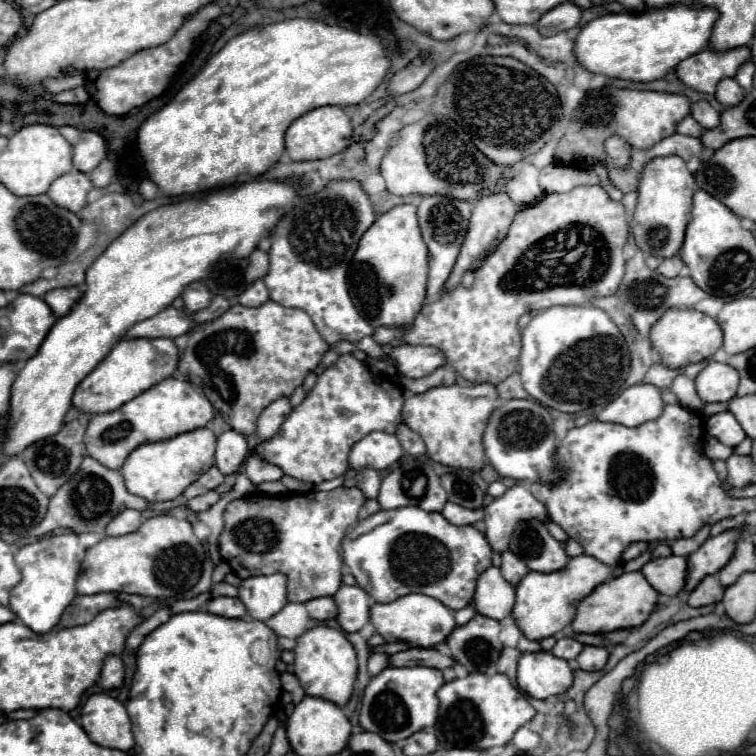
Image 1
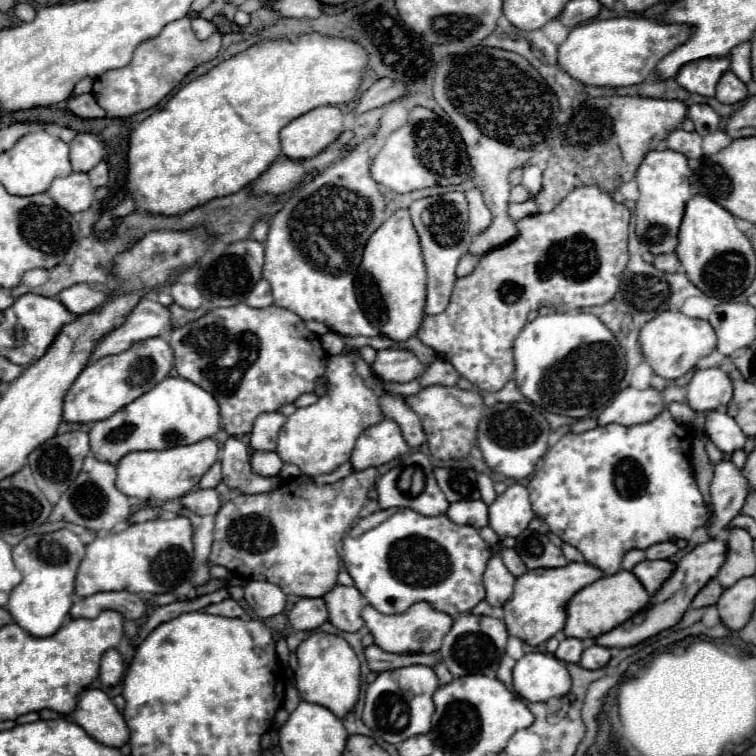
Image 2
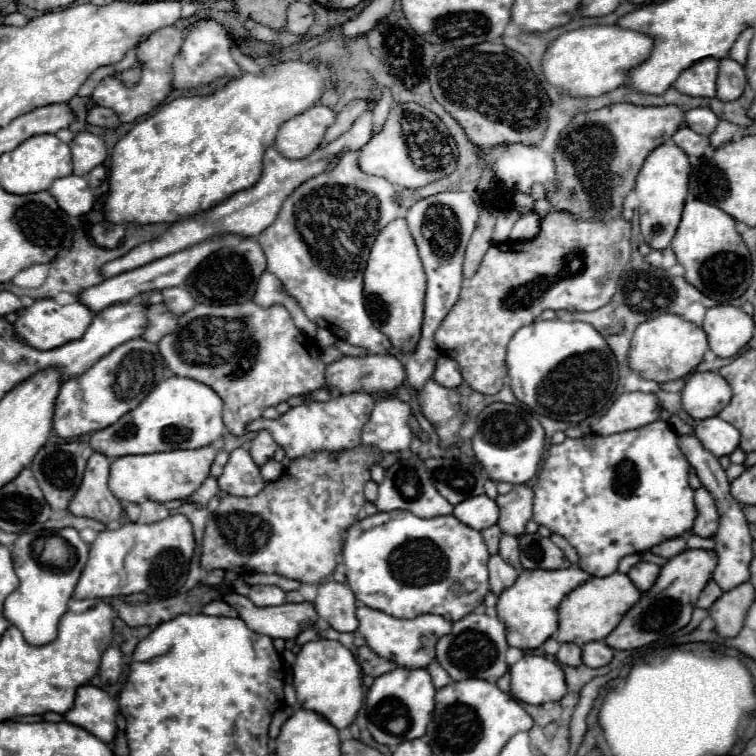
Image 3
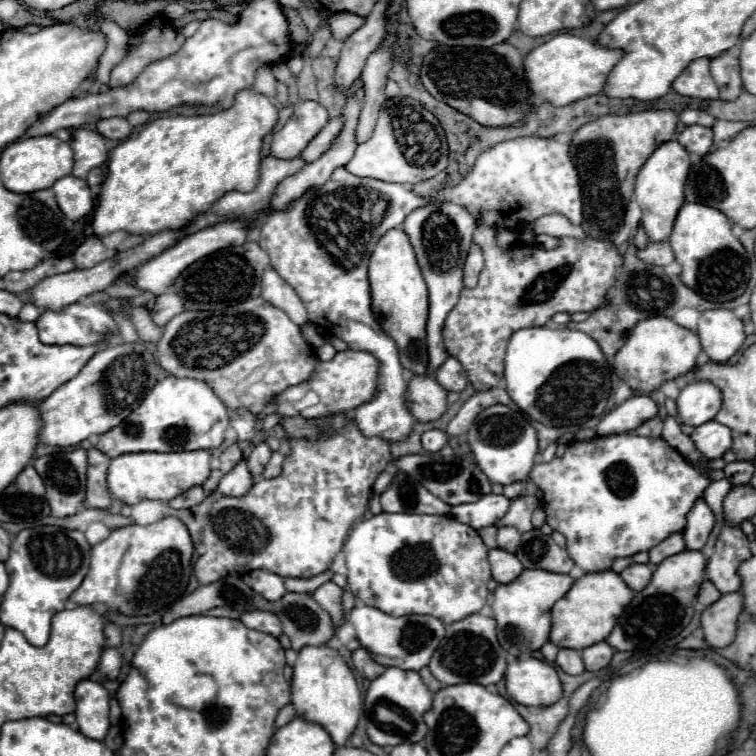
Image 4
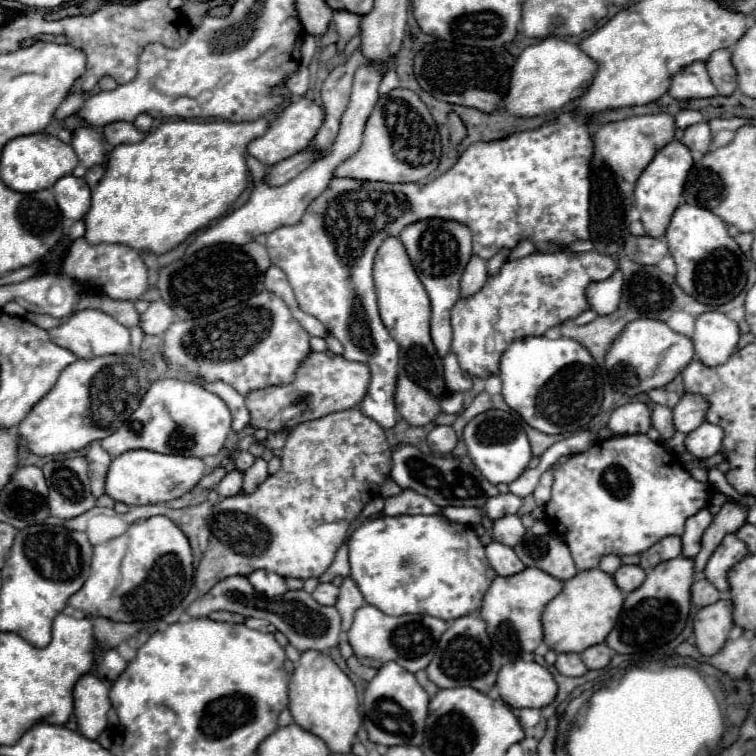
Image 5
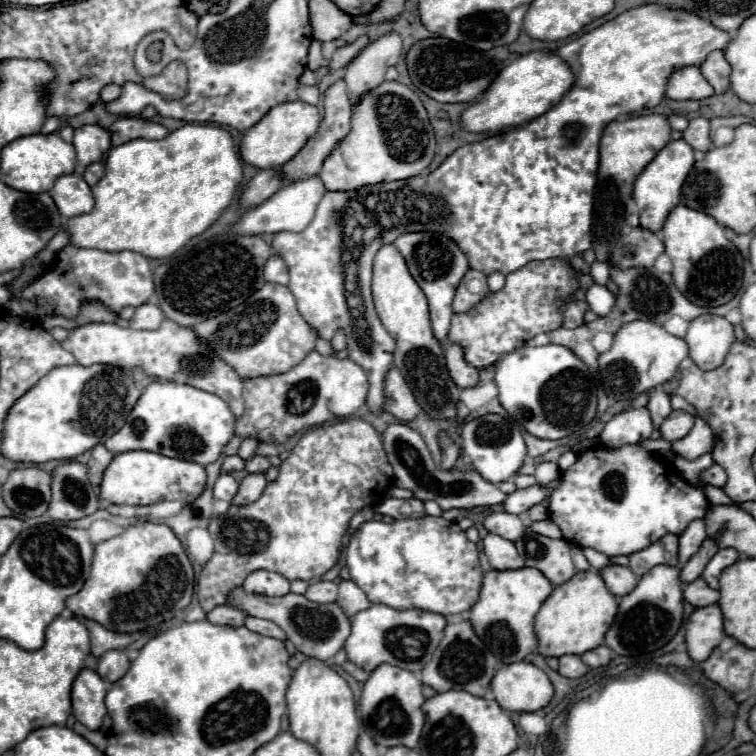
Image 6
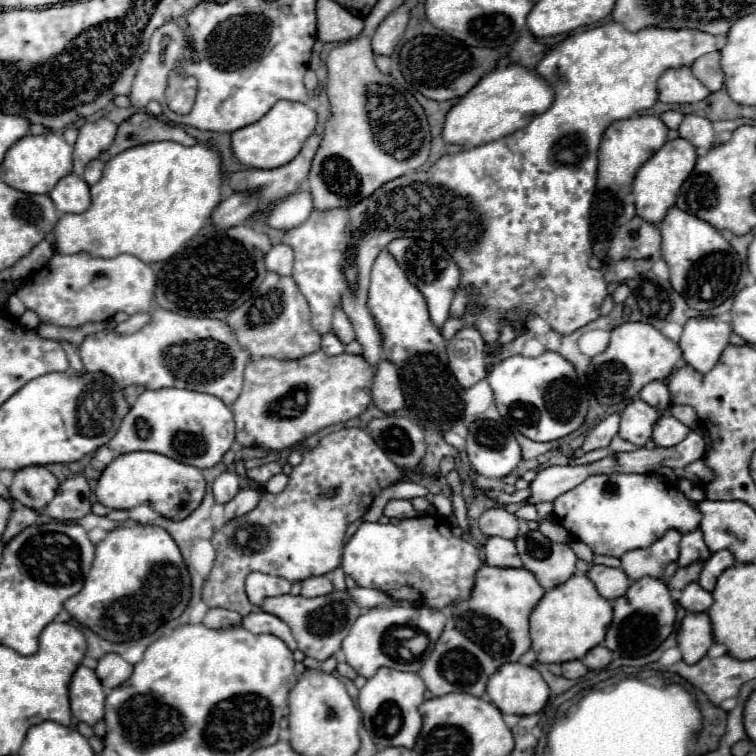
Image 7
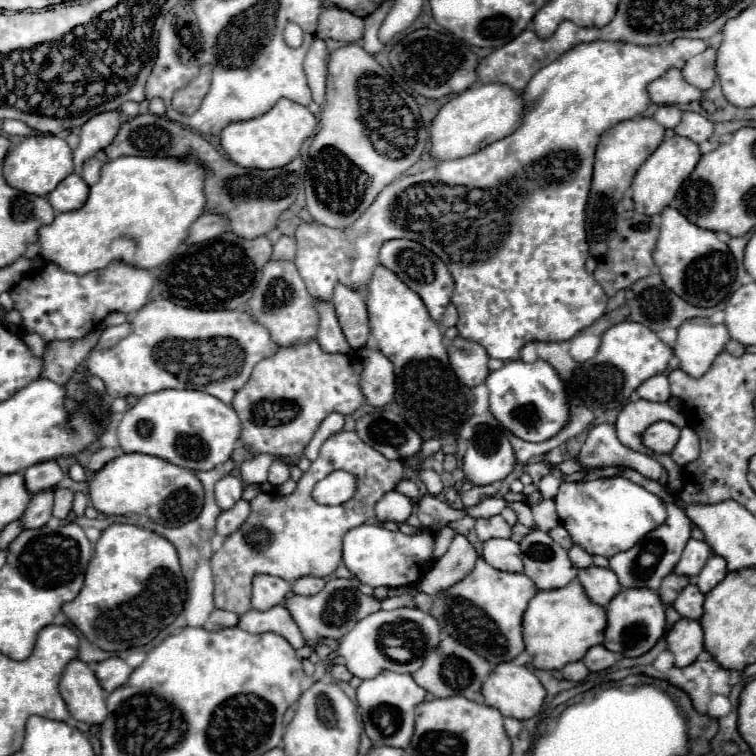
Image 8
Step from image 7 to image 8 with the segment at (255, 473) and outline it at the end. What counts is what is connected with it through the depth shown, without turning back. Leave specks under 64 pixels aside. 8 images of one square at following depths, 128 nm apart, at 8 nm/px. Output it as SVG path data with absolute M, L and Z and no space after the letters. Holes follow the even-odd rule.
M274 462L270 466L270 472L268 472L268 482L272 486L278 486L282 482L286 482L290 478L290 466L284 464L284 462Z

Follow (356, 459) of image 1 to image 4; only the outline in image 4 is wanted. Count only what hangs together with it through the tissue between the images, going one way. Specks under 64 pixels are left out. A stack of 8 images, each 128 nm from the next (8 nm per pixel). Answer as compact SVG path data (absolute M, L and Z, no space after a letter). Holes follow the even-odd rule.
M338 168L332 178L316 188L306 190L298 200L290 202L286 210L274 210L266 222L260 226L260 246L270 256L270 266L298 292L300 300L308 310L312 324L320 326L324 332L338 336L348 344L350 350L364 350L378 356L382 362L382 376L378 378L378 396L370 404L362 404L352 412L358 430L364 436L378 436L388 442L402 442L410 436L414 426L414 416L406 406L406 380L402 376L402 364L398 360L398 350L394 340L382 332L380 324L374 320L370 308L370 284L368 284L368 258L376 242L390 228L396 228L414 210L426 204L426 200L414 194L404 184L390 184L374 178L358 178L346 168Z

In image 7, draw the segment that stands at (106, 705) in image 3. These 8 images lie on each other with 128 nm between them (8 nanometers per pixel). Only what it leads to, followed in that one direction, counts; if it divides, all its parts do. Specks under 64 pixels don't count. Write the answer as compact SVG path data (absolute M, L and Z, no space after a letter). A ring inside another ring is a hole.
M78 666L70 682L70 704L72 716L80 722L94 726L104 718L104 688L88 666Z

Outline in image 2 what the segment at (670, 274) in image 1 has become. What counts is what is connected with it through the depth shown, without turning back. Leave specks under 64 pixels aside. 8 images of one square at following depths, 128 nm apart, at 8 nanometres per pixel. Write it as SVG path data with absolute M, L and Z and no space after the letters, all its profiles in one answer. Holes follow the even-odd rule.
M674 252L672 254L662 254L662 256L656 256L654 266L658 270L662 270L662 272L678 272L680 260L678 260L678 256Z

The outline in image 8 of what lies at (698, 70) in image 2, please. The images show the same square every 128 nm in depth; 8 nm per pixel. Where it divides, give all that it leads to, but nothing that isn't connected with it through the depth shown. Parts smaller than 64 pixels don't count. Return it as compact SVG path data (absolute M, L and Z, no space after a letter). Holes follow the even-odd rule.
M672 68L670 72L666 72L648 86L648 94L654 104L662 106L662 104L690 104L694 100L700 100L704 92L688 84L682 78L682 72Z

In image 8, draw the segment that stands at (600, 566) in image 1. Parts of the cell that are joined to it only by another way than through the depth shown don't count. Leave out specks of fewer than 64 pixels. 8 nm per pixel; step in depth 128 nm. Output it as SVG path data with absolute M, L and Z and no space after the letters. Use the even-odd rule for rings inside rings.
M478 558L474 570L464 580L434 598L432 616L442 624L444 634L450 634L468 648L474 648L474 652L492 664L502 664L514 660L524 650L522 616L536 592L538 588L526 574L502 572Z

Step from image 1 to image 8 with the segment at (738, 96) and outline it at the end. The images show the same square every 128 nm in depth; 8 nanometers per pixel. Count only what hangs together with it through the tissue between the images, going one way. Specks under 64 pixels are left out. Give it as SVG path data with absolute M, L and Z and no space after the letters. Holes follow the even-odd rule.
M708 48L706 52L690 58L686 62L686 66L682 68L684 80L690 82L690 84L694 84L696 88L702 88L702 90L712 88L712 84L716 80L714 60L716 60L716 50L714 48Z

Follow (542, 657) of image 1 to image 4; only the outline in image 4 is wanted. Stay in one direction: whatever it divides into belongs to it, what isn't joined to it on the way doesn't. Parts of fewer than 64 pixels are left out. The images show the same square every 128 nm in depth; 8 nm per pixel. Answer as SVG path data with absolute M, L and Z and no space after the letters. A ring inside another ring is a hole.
M538 658L508 664L506 690L508 696L522 706L550 706L562 698L558 672Z

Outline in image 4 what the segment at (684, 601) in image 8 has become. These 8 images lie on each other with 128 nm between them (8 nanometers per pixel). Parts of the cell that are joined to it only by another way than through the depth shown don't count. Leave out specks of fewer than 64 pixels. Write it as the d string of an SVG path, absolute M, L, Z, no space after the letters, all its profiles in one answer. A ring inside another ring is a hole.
M704 580L704 584L702 584L702 588L700 588L700 592L698 592L698 604L700 606L710 606L710 604L714 604L718 598L720 598L722 594L718 592L718 588L710 582L710 580Z

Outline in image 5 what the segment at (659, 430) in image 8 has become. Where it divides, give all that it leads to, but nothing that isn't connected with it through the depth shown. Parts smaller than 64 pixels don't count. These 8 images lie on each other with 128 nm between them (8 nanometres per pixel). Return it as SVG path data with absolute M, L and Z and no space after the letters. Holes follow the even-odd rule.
M684 392L680 402L674 408L674 426L678 432L692 432L696 430L706 418L706 410L708 410L708 400L700 394L692 394L692 392Z

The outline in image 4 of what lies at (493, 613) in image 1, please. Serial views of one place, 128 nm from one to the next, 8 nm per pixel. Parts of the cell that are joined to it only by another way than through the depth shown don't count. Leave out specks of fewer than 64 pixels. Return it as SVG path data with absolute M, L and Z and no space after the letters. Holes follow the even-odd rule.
M500 548L490 550L488 562L490 562L490 568L492 568L492 578L498 584L510 584L524 570L522 564L520 564L520 560L514 554L510 554L506 550L500 550Z

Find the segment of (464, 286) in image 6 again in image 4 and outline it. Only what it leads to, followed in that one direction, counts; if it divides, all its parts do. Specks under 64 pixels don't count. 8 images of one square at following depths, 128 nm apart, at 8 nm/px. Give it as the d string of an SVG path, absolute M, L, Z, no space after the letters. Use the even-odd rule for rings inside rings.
M472 244L468 258L466 258L466 264L464 264L464 286L466 288L474 288L474 284L478 282L478 274L482 270L482 264L484 264L482 250L480 250L480 246Z

